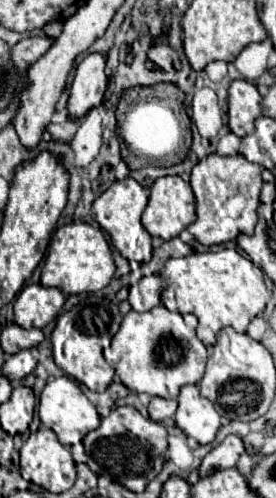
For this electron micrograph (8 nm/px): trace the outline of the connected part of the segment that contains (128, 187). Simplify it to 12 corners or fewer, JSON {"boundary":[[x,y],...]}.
{"boundary":[[132,177],[92,205],[112,245],[128,261],[148,263],[153,246],[140,215],[148,193]]}

